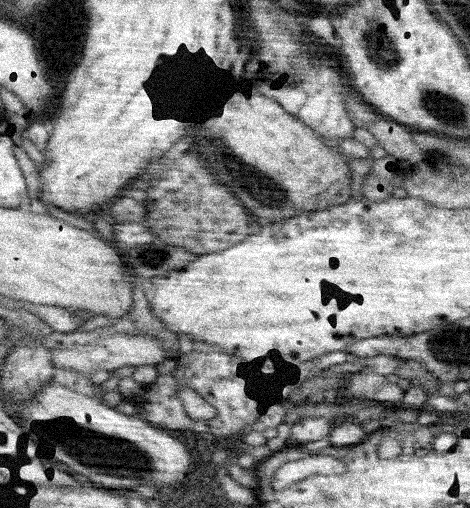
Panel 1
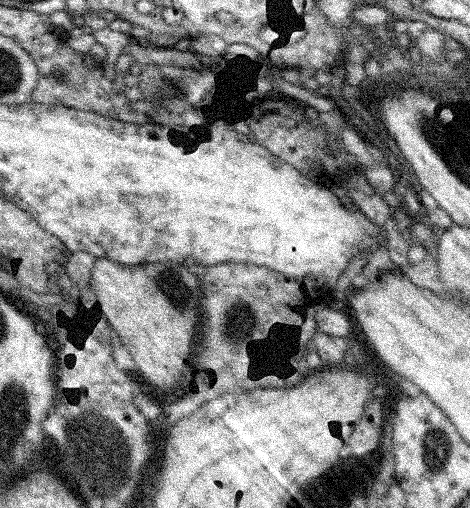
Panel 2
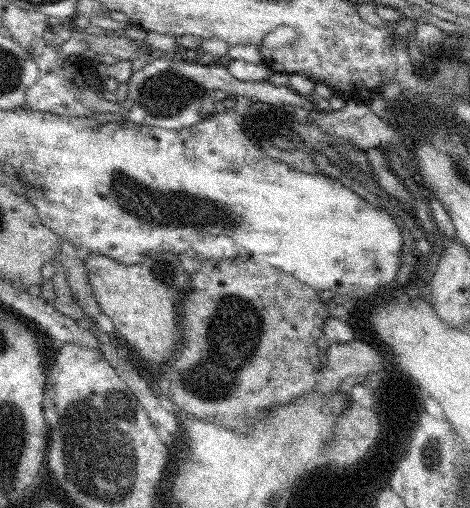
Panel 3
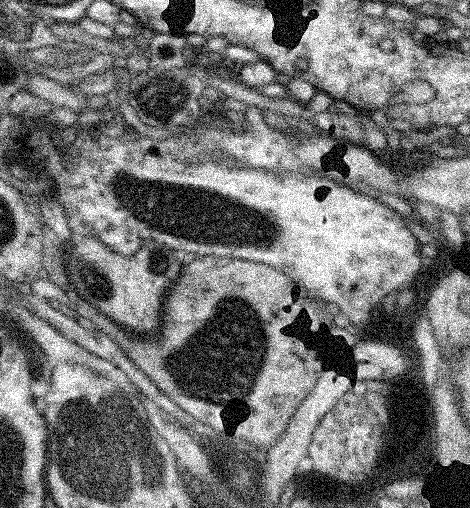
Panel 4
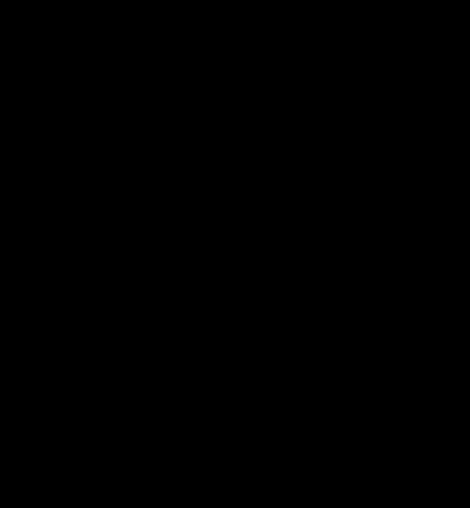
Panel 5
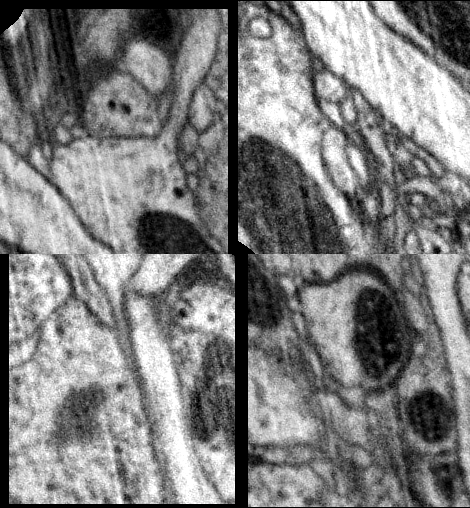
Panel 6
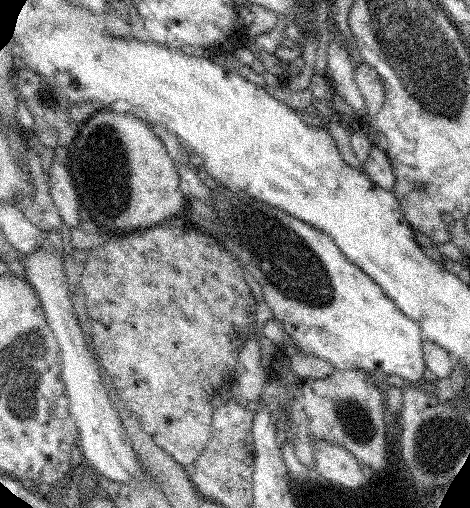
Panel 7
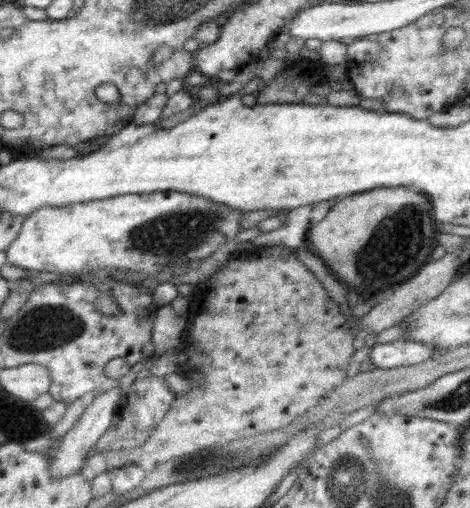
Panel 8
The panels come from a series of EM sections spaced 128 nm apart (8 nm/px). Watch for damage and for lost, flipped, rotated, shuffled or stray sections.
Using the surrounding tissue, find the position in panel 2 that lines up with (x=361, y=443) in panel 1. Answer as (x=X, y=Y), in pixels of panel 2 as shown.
(x=196, y=30)

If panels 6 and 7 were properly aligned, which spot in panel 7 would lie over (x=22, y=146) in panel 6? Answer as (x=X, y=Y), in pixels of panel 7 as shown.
(x=445, y=364)

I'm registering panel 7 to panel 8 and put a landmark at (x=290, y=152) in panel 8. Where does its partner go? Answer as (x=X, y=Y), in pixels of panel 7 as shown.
(x=243, y=138)

